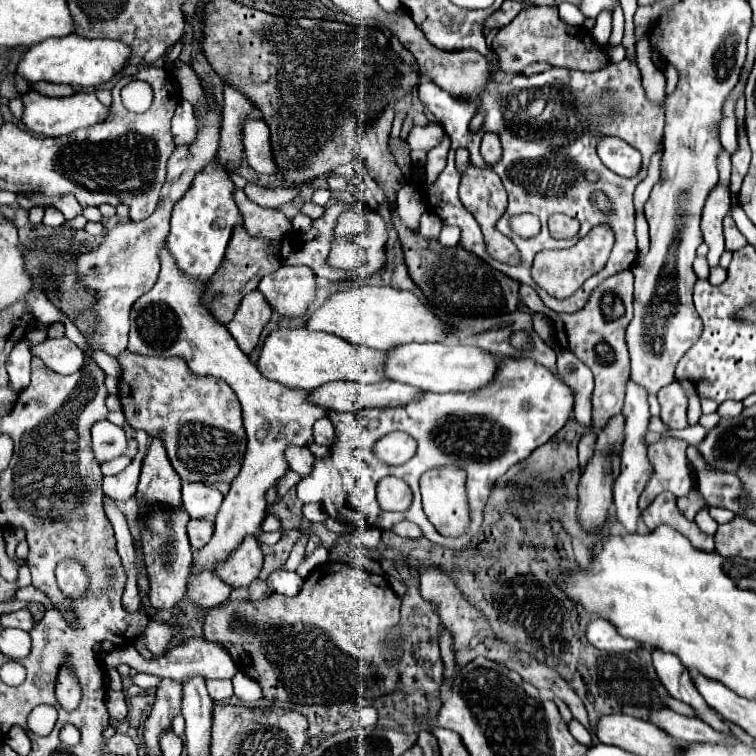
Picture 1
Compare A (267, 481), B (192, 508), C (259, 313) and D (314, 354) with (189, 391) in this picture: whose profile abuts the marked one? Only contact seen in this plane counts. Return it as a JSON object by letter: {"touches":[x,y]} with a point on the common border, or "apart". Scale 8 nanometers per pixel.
{"A":{"touches":[212,377]},"B":{"touches":[191,481]},"C":"apart","D":"apart"}

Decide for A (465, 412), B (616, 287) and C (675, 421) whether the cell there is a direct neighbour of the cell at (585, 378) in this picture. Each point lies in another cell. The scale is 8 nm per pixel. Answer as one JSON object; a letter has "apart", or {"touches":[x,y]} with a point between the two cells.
{"A":{"touches":[573,390]},"B":{"touches":[591,374]},"C":"apart"}

